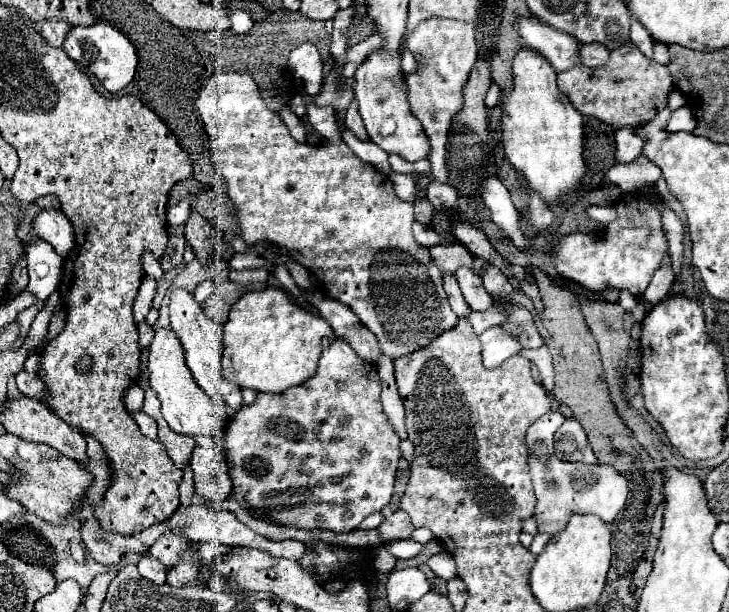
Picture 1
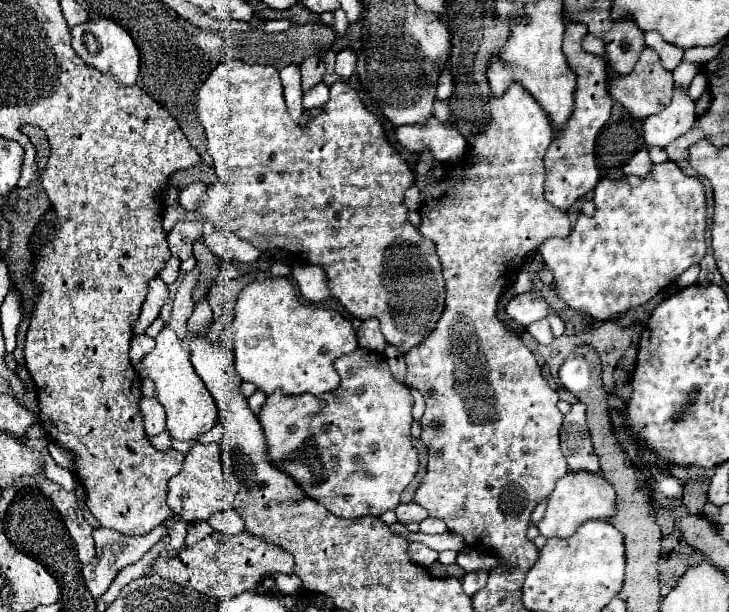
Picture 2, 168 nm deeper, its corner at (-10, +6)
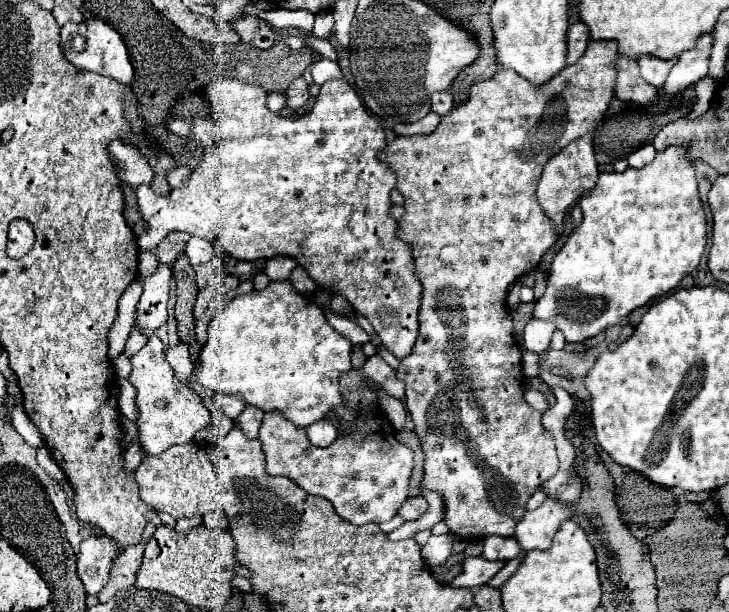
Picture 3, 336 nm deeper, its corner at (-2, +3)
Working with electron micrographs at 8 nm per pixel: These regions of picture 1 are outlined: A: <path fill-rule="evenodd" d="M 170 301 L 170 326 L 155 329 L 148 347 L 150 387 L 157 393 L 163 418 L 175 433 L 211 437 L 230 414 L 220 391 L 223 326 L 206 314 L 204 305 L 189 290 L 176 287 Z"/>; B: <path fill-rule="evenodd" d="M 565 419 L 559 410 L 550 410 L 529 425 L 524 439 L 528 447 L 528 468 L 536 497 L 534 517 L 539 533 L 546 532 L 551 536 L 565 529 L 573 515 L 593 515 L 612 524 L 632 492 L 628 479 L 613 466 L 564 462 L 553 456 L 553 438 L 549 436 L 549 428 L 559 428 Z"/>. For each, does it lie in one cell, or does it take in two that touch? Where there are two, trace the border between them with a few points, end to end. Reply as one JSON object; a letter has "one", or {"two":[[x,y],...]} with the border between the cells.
{"A":{"two":[[170,326],[183,349],[185,363],[197,385],[217,404],[224,404]]},"B":"one"}

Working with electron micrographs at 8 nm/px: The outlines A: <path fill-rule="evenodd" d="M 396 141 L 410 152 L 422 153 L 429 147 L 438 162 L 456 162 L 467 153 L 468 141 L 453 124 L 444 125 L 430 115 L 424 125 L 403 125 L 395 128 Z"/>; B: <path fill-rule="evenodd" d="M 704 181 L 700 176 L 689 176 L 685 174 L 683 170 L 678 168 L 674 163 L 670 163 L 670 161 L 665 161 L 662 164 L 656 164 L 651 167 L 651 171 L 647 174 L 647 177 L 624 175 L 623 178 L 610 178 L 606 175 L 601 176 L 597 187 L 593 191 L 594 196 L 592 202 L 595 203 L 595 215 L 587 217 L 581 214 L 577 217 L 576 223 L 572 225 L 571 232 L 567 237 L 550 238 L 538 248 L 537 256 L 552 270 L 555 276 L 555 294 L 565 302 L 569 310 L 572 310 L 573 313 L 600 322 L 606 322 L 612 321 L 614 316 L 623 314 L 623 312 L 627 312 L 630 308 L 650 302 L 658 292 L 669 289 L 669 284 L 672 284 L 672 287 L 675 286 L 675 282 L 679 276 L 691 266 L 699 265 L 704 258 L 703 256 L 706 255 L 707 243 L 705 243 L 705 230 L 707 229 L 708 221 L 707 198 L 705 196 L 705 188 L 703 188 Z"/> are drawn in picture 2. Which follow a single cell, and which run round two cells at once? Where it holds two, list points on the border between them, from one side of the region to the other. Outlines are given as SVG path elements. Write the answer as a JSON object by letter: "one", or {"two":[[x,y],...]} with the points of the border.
{"A":"one","B":"one"}

